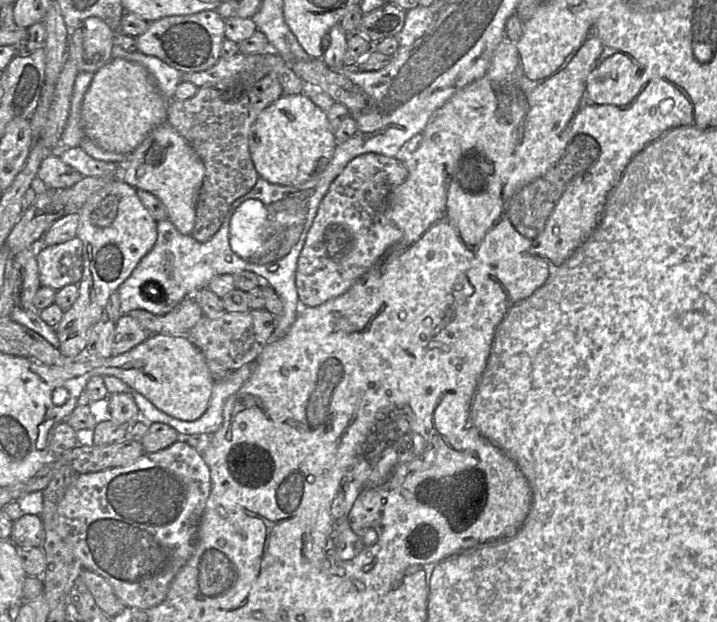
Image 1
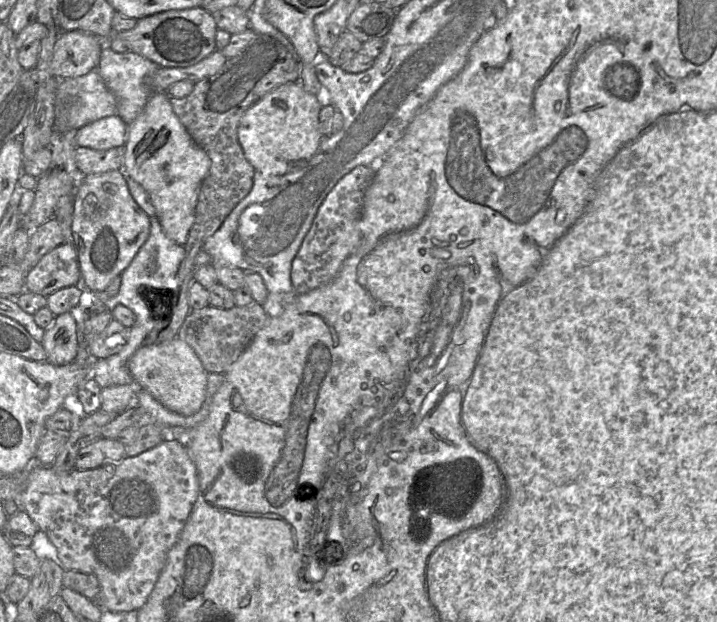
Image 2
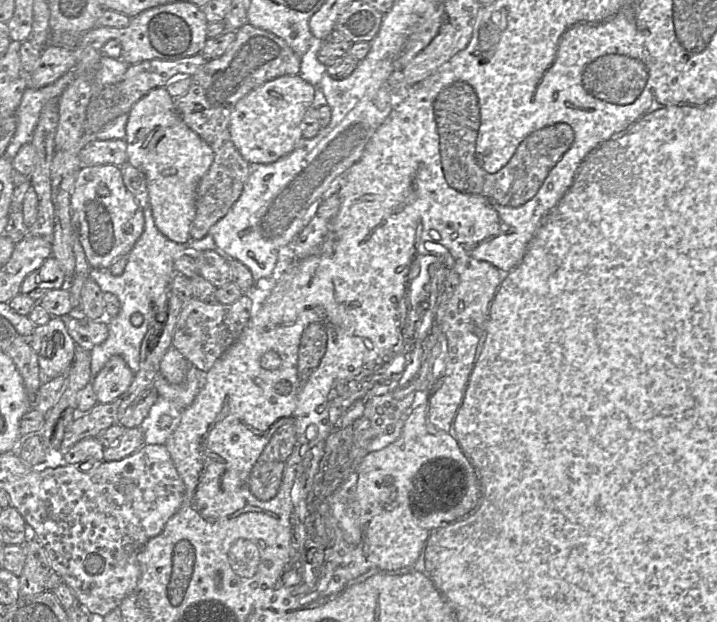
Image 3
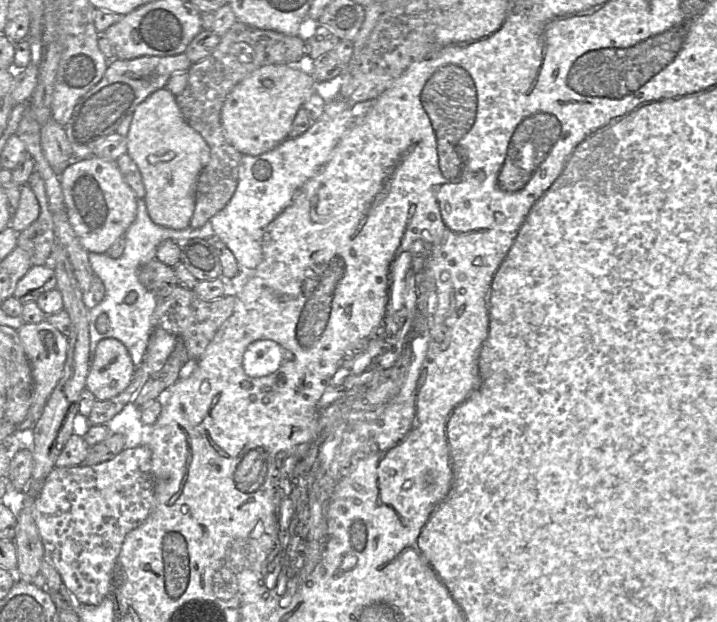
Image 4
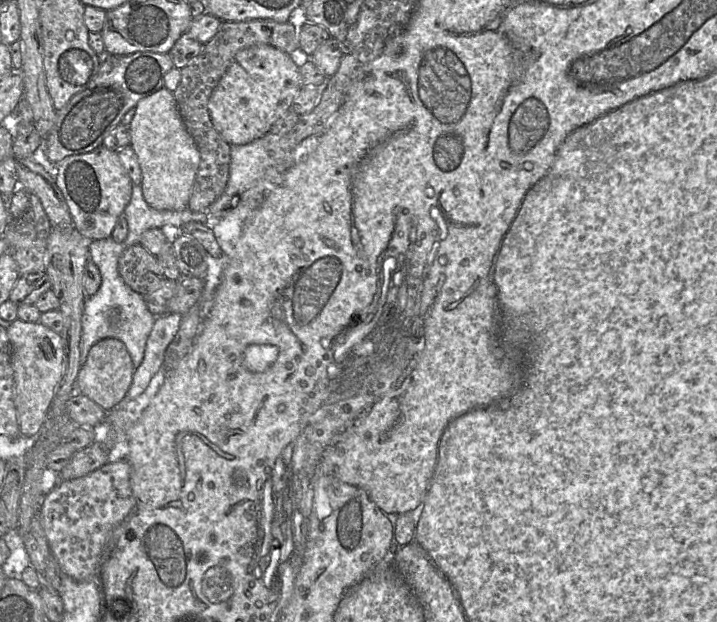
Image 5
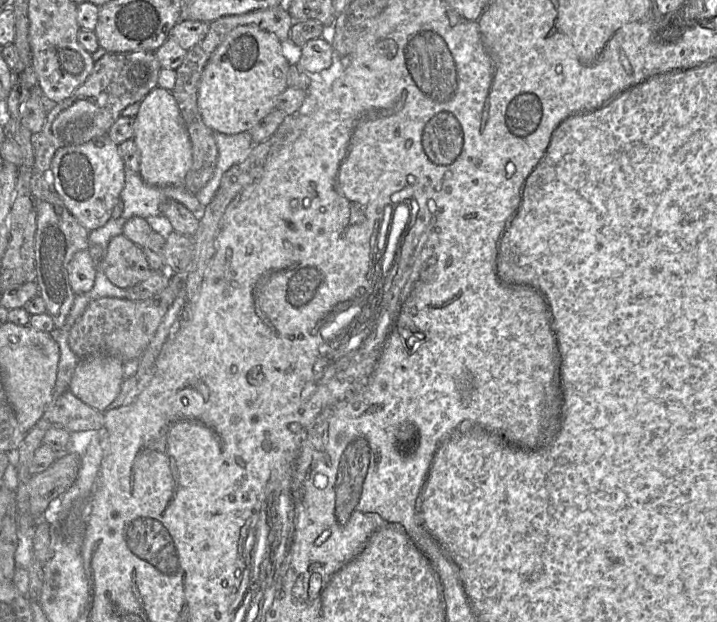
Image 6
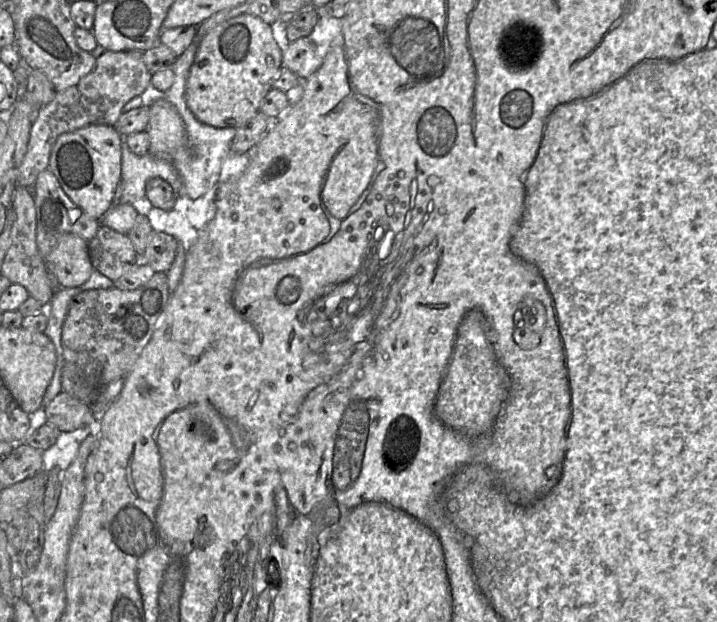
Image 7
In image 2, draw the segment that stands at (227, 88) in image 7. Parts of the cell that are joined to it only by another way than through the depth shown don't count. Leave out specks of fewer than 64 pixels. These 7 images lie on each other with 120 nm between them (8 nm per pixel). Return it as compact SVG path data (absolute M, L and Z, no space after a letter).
M289 82L268 92L242 116L238 140L246 159L264 174L284 175L309 163L323 138L319 128L321 104L300 83Z

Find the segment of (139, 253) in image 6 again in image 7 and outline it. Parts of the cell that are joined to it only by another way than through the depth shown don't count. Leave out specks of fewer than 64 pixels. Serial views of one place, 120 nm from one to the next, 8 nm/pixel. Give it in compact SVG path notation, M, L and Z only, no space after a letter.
M100 225L96 235L88 242L88 253L93 268L112 281L140 262L140 256L127 234L105 225Z

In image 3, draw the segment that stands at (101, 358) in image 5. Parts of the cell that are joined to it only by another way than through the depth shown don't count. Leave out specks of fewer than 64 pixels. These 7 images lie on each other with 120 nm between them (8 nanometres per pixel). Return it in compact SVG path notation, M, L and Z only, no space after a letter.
M112 356L91 381L98 402L114 401L128 389L134 375L122 357Z

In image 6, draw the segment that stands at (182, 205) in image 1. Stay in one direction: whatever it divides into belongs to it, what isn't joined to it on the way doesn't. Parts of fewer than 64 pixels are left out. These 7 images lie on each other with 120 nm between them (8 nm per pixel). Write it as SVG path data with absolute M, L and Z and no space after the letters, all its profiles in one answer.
M156 87L140 102L134 118L133 139L140 154L139 174L151 186L184 186L192 164L192 146L188 131L172 93Z

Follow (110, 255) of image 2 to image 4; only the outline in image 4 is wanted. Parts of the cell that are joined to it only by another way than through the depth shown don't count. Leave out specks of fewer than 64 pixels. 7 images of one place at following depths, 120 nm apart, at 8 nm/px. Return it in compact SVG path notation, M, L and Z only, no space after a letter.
M93 155L73 160L59 176L69 222L87 252L106 253L117 238L124 235L137 213L137 197L125 182L116 161Z

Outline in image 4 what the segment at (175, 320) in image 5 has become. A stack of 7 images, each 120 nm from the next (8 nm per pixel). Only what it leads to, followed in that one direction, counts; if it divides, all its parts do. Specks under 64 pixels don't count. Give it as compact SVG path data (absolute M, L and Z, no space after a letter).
M156 327L149 339L146 353L140 366L148 375L159 371L173 351L178 338L161 327Z

